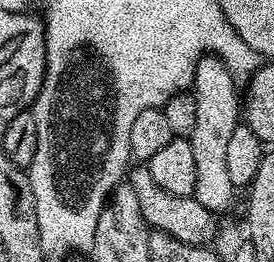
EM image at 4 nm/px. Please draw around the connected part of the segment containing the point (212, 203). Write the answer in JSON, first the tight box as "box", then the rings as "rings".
{"box":[187,54,243,214],"rings":[[[206,54],[201,57],[191,85],[191,95],[195,98],[195,130],[191,130],[187,139],[195,157],[195,190],[193,195],[208,212],[214,214],[221,214],[221,211],[232,202],[233,195],[235,195],[233,183],[227,174],[225,156],[231,133],[243,116],[243,104],[239,99],[239,92],[237,96],[237,87],[239,87],[238,81],[231,75],[229,68],[219,56]]]}

